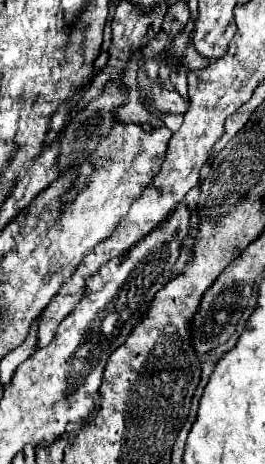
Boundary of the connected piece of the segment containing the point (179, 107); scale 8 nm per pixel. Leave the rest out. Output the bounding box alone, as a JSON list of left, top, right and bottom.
[151,83,189,113]

